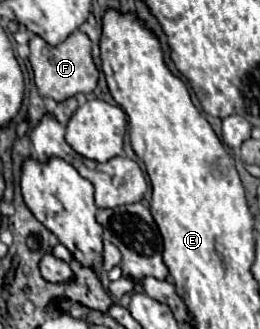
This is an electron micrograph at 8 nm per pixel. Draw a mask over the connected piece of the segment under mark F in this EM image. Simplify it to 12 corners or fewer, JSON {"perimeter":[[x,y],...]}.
{"perimeter":[[76,30],[55,48],[33,36],[29,62],[43,98],[95,90],[92,42]]}

